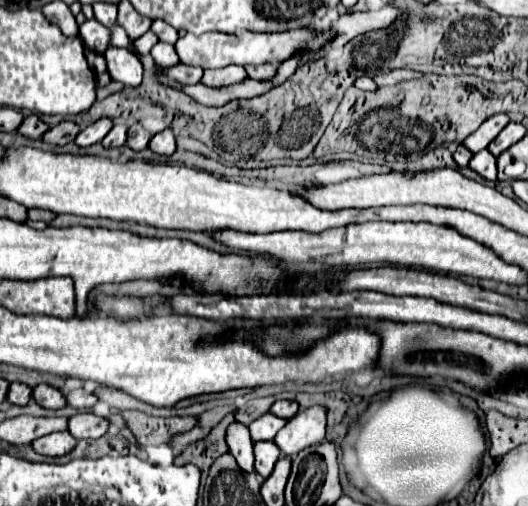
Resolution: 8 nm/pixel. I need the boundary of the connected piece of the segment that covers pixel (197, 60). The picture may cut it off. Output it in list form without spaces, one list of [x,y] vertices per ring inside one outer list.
[[[288,30],[288,32],[276,32],[276,34],[254,34],[254,32],[244,32],[242,36],[234,34],[222,34],[222,32],[208,32],[202,36],[196,34],[184,34],[176,42],[176,54],[180,60],[188,66],[200,66],[200,68],[224,68],[228,64],[262,64],[262,62],[272,62],[278,64],[286,58],[290,58],[294,52],[302,50],[318,50],[320,46],[326,44],[326,40],[332,38],[332,32],[328,30]]]

